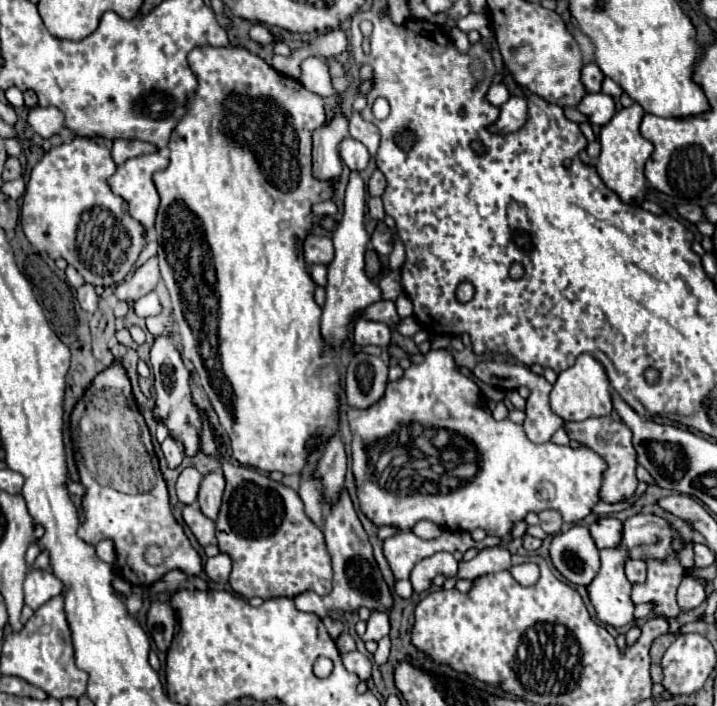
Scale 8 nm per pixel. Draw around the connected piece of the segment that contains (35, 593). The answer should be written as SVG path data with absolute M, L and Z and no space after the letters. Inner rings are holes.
M30 569L24 581L24 601L32 609L38 609L48 599L60 595L62 589L64 589L62 581L58 581L58 577L54 577L52 571Z

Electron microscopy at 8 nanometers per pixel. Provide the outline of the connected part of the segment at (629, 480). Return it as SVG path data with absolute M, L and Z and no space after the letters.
M596 417L596 419L586 419L580 423L568 421L564 425L564 429L572 441L588 445L590 449L594 449L596 453L600 453L606 459L608 469L604 473L604 483L602 483L602 493L600 493L602 501L616 503L616 501L628 499L636 491L638 459L636 459L634 445L632 445L632 433L630 433L630 429L626 429L626 425L622 425L622 421L618 421L614 417Z

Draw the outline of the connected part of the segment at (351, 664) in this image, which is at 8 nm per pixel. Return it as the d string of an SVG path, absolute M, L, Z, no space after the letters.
M360 651L342 653L342 663L344 663L344 667L346 667L350 673L358 675L358 677L360 677L360 681L368 681L368 679L370 679L372 665L370 665L368 657L366 657L366 655L362 655Z

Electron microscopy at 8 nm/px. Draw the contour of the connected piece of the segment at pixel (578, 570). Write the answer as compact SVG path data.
M574 525L566 533L558 533L550 545L554 567L574 585L588 587L598 575L600 555L586 525Z

